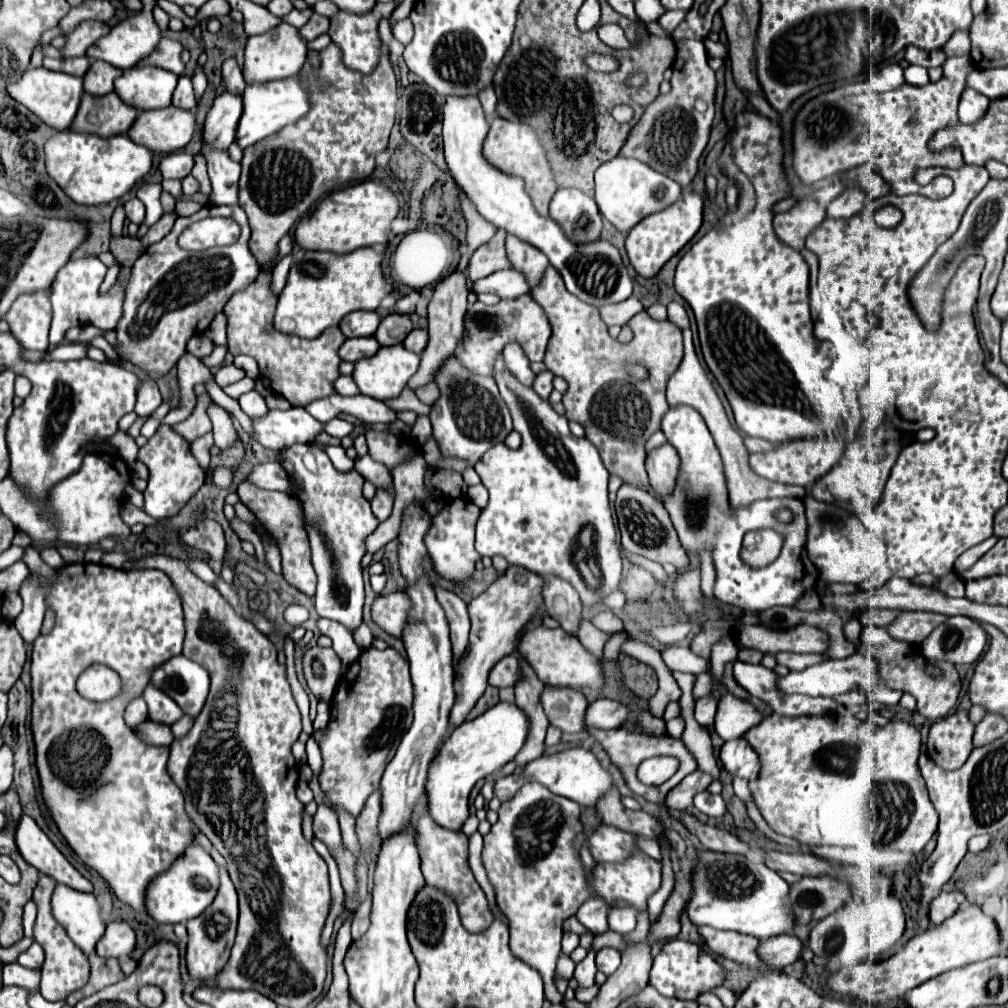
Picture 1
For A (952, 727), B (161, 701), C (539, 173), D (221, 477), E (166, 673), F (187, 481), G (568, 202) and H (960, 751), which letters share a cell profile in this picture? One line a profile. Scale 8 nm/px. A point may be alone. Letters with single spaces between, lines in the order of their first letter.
A H
B
C
D
E
F
G

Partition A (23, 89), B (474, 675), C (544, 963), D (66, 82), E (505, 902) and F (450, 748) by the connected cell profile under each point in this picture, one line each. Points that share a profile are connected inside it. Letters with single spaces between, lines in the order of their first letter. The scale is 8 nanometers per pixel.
A D
B
C E
F

